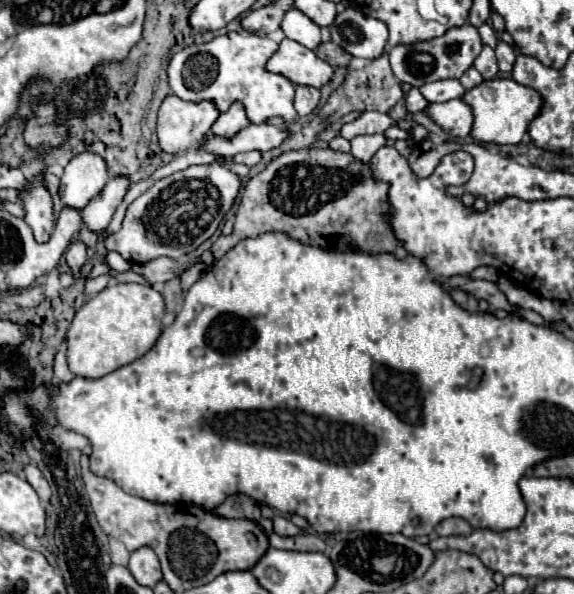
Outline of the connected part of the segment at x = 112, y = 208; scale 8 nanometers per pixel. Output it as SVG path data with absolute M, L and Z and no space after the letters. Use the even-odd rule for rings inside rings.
M112 178L108 186L104 186L104 190L88 202L88 206L82 210L82 224L88 232L102 232L110 224L128 190L128 184L130 182L126 178Z

